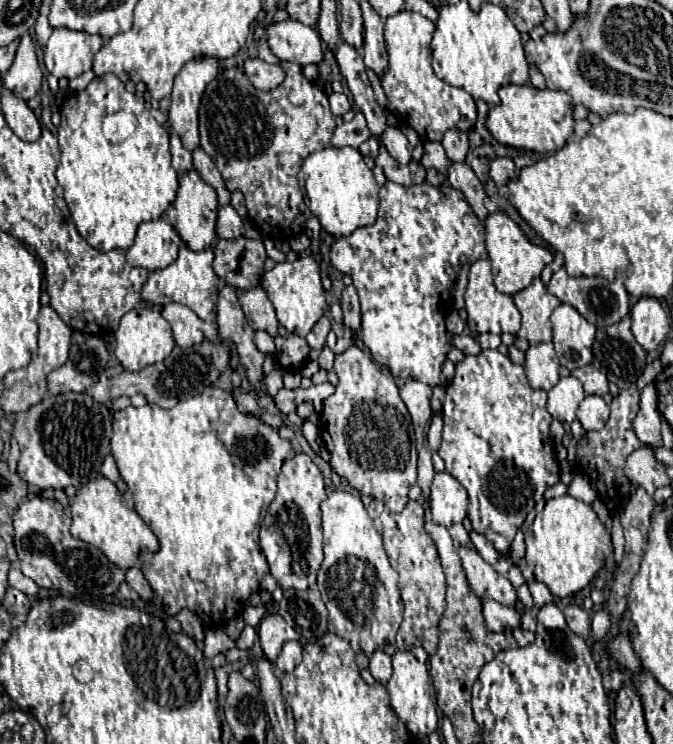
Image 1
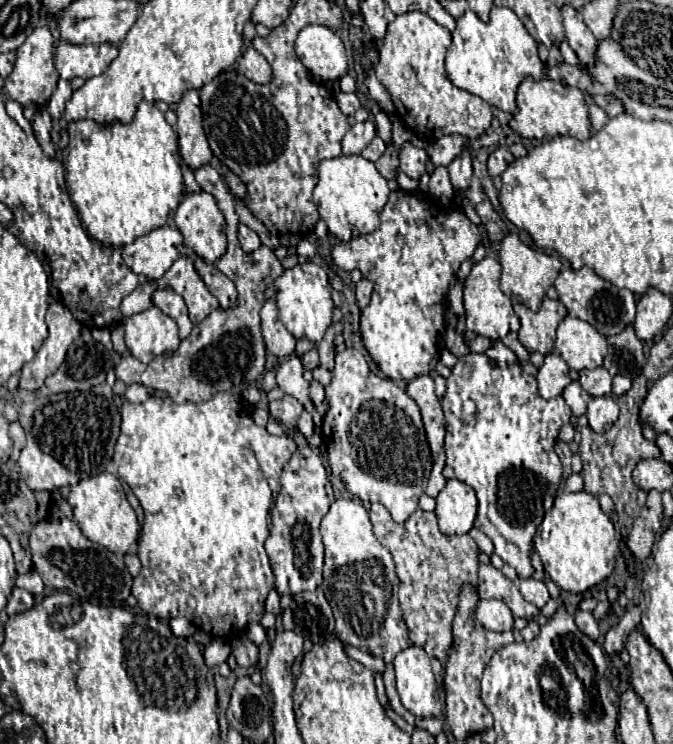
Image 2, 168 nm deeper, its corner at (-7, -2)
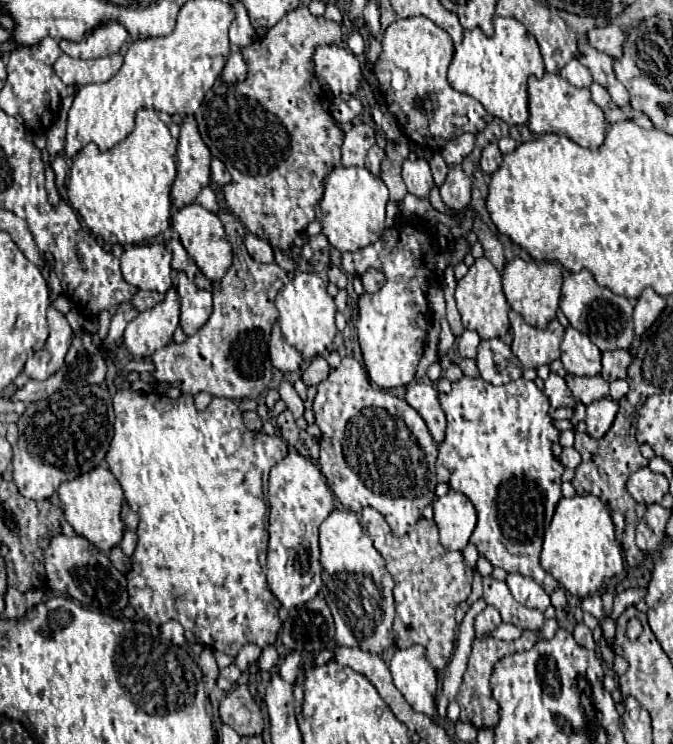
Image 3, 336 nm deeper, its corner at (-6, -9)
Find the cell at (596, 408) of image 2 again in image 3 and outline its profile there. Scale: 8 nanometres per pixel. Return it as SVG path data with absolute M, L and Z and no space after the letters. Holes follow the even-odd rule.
M605 397L605 399L591 403L591 407L587 407L587 419L585 419L587 433L593 439L601 439L609 431L609 427L613 425L617 409L619 409L619 405L611 397Z

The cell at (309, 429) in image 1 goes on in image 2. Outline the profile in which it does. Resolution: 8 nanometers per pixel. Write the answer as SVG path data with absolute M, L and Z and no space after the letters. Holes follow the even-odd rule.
M292 354L292 356L288 356L286 360L280 362L276 380L278 380L278 386L284 390L284 394L290 394L304 404L304 408L313 416L314 431L321 434L323 416L317 412L315 406L312 406L312 402L310 402L308 382L304 380L304 366L302 366L302 360L296 354Z

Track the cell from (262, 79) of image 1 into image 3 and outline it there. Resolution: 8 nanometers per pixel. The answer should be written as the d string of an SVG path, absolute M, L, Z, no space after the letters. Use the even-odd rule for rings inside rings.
M235 51L235 53L229 55L229 59L225 63L225 69L221 73L221 79L225 83L235 83L235 79L243 81L245 77L247 77L247 63L243 61L243 55L239 51Z

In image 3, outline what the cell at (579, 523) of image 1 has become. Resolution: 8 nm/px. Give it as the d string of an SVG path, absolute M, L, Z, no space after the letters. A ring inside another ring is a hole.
M575 495L569 499L563 497L557 503L555 517L544 533L541 567L551 573L573 597L581 599L595 593L605 579L623 571L623 555L613 533L611 511L599 497Z

